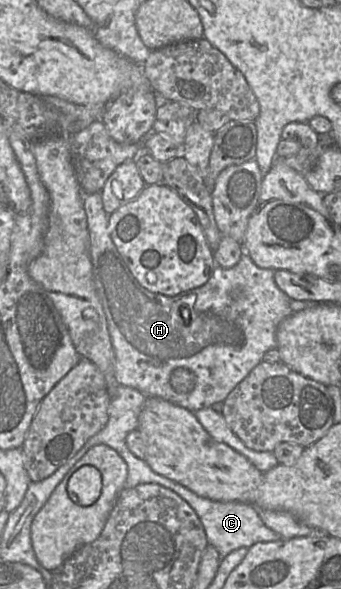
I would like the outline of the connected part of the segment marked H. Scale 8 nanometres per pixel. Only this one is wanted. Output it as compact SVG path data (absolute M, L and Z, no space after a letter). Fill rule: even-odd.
M101 193L83 194L83 205L87 218L93 281L114 349L115 385L134 388L146 397L158 397L194 413L224 402L235 387L263 361L264 354L277 347L277 328L293 312L291 299L274 281L276 270L258 267L244 253L232 268L216 266L209 280L198 288L176 296L152 293L135 279L113 243L108 230L109 214L103 208ZM179 367L189 369L195 375L195 387L189 393L174 391L170 383L172 371Z

